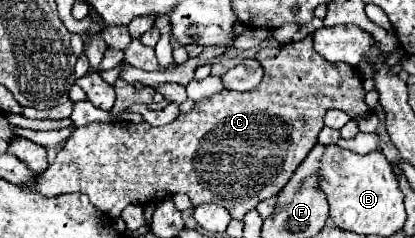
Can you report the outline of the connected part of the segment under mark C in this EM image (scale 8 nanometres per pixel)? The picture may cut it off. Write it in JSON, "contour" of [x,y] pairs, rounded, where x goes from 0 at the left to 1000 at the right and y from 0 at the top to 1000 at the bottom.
{"contour":[[[752,155],[728,172],[631,197],[612,248],[636,290],[636,324],[622,366],[593,391],[530,382],[501,416],[467,433],[458,475],[429,483],[414,517],[395,534],[366,534],[357,517],[212,517],[183,534],[159,609],[140,634],[135,676],[92,744],[82,786],[53,786],[63,803],[87,803],[111,828],[193,803],[217,828],[217,845],[270,920],[289,912],[304,861],[357,861],[381,853],[410,819],[443,811],[463,836],[467,870],[487,853],[525,853],[554,887],[564,920],[583,920],[627,845],[651,836],[680,803],[689,761],[699,761],[713,702],[733,676],[747,626],[761,609],[766,559],[781,534],[781,483],[795,458],[819,458],[843,492],[896,475],[877,433],[872,332],[834,265],[790,265],[752,197]]]}

